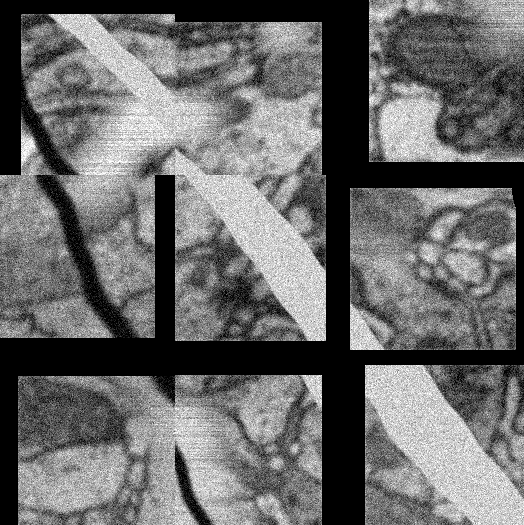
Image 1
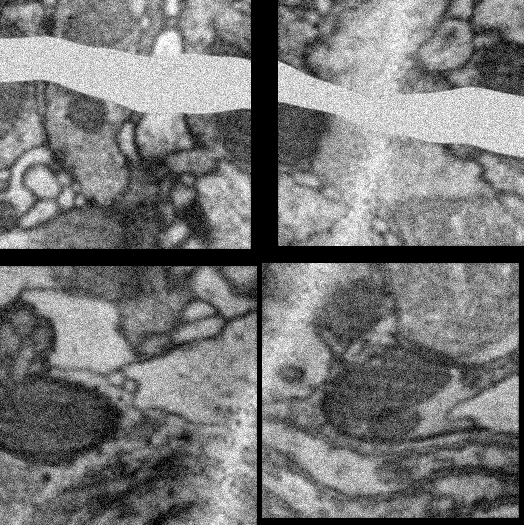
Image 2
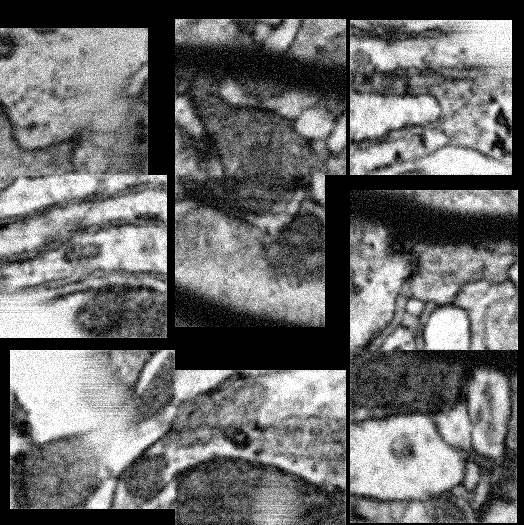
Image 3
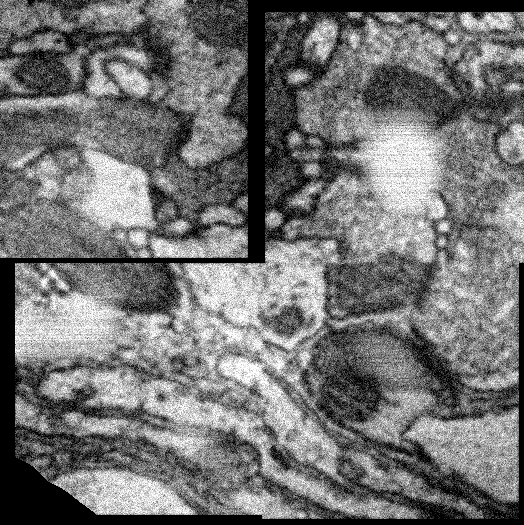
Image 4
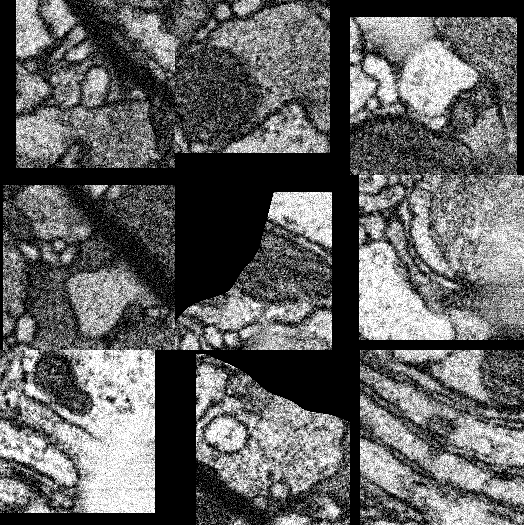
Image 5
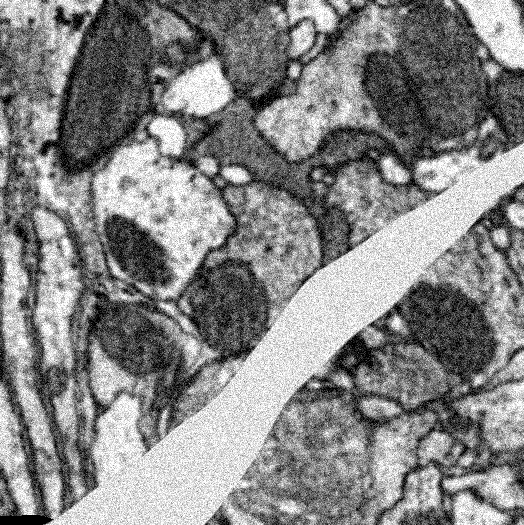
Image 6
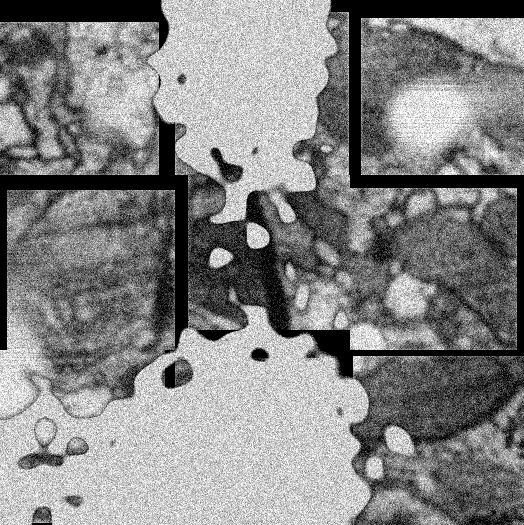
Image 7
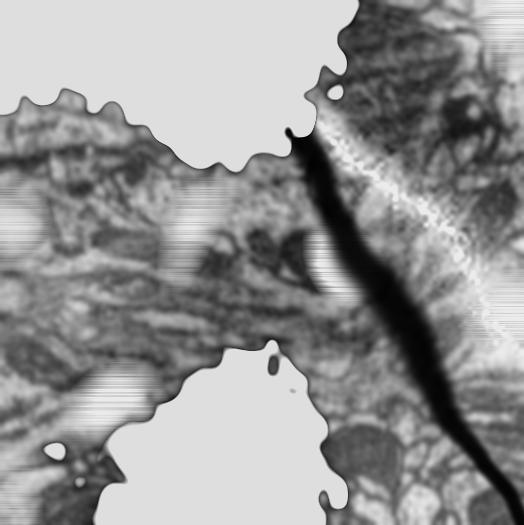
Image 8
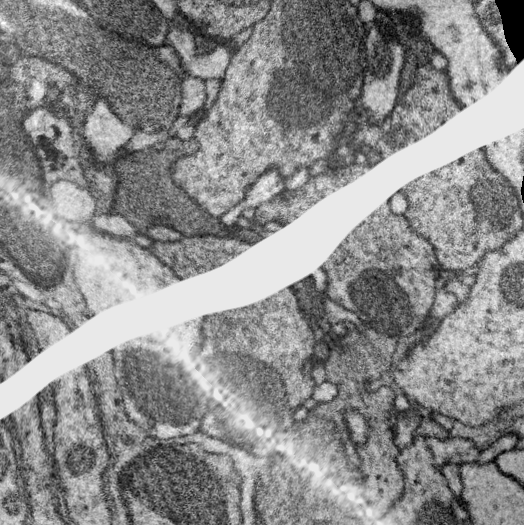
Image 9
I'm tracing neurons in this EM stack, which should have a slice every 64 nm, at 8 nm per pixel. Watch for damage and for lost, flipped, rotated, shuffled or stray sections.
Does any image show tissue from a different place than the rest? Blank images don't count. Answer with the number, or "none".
8

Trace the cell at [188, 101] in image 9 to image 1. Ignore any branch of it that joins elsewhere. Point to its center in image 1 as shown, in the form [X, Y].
[469, 267]

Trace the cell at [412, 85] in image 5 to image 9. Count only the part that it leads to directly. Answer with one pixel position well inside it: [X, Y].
[105, 132]

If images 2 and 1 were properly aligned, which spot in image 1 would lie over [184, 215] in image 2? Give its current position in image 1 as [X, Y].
[239, 294]

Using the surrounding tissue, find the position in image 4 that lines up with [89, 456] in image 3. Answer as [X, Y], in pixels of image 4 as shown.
[106, 130]

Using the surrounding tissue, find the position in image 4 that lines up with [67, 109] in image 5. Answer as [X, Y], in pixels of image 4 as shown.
[522, 177]

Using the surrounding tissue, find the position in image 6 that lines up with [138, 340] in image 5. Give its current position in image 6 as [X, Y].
[268, 78]

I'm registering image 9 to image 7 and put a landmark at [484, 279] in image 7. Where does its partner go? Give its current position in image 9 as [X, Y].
[87, 49]

